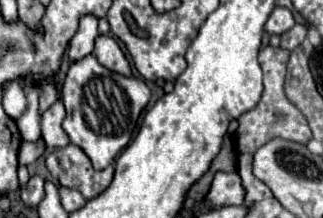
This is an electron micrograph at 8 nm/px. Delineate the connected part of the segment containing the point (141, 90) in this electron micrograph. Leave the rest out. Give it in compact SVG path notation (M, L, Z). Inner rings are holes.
M90 53L80 61L70 63L62 83L62 101L66 107L66 119L62 127L70 141L84 149L96 169L104 169L132 139L136 121L150 101L150 91L142 79L112 73Z

